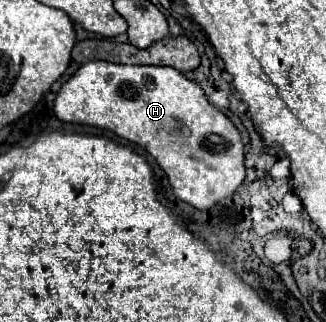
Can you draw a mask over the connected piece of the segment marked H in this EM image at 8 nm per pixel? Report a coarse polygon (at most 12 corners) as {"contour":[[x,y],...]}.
{"contour":[[88,62],[64,122],[146,148],[198,210],[244,182],[238,128],[172,66]]}

